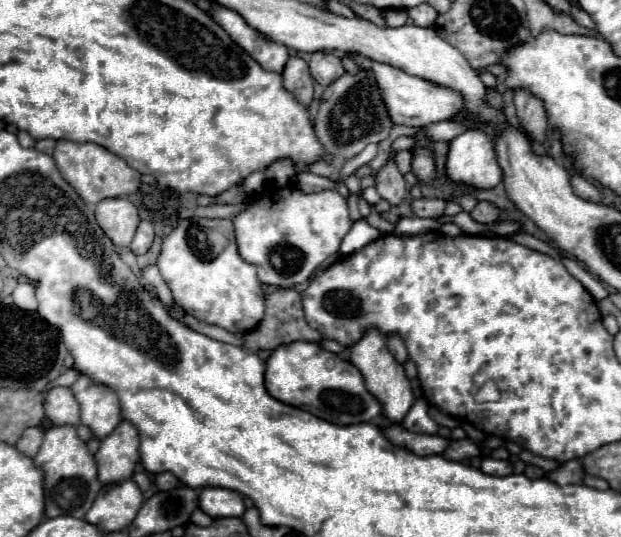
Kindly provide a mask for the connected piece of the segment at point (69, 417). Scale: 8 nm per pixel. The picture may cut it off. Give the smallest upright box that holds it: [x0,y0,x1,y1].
[45,386,79,426]

